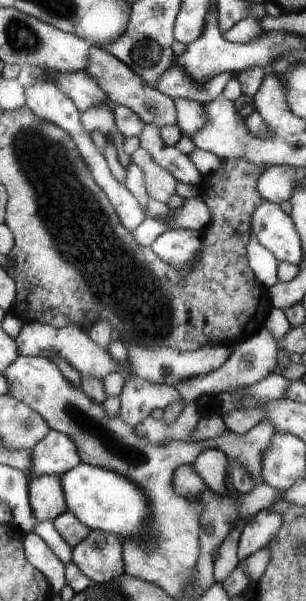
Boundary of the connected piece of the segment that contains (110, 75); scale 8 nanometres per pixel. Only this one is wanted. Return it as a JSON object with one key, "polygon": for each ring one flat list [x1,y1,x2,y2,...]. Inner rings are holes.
{"polygon":[[89,46,83,71,97,84,111,105,127,106,136,113,136,116,143,123,148,123,159,129,163,126,176,126,176,109,173,105,173,99,145,84,134,71,131,71,123,62,103,51,100,47]]}

